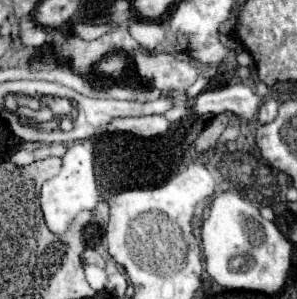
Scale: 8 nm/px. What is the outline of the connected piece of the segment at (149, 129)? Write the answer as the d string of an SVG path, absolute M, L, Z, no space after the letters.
M151 115L151 117L123 117L115 119L113 127L125 133L133 133L137 137L155 137L155 135L165 135L171 123L163 115Z

